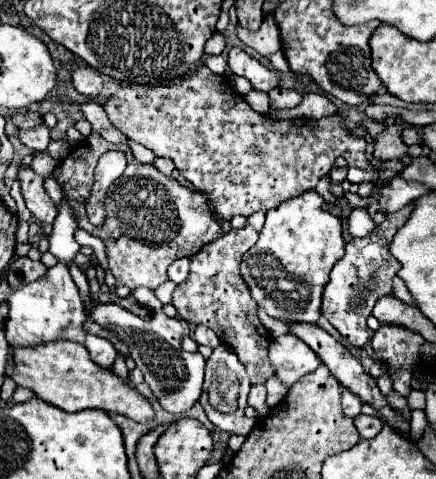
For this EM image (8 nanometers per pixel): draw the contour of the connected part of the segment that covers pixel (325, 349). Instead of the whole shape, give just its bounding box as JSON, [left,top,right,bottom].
[289,322,409,436]

